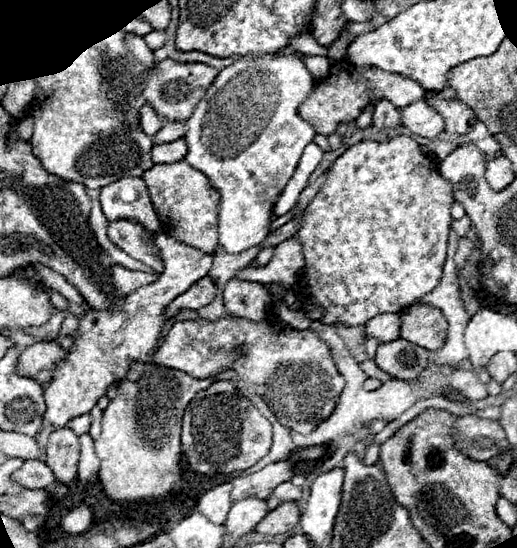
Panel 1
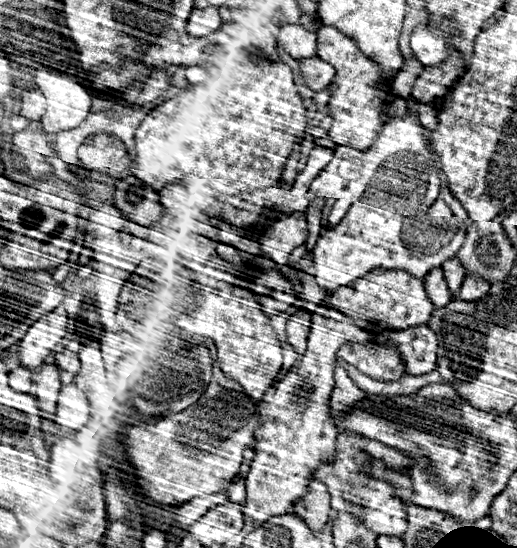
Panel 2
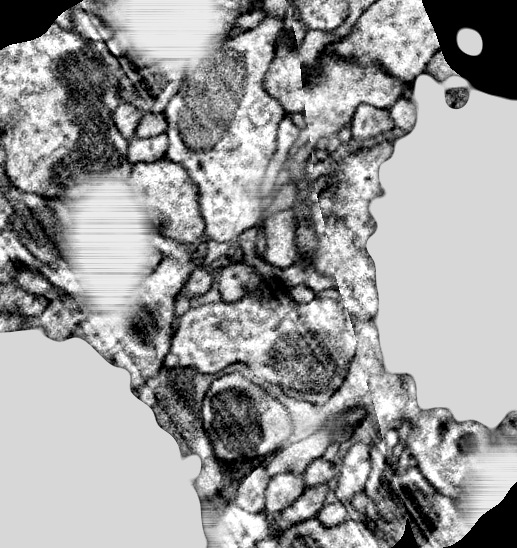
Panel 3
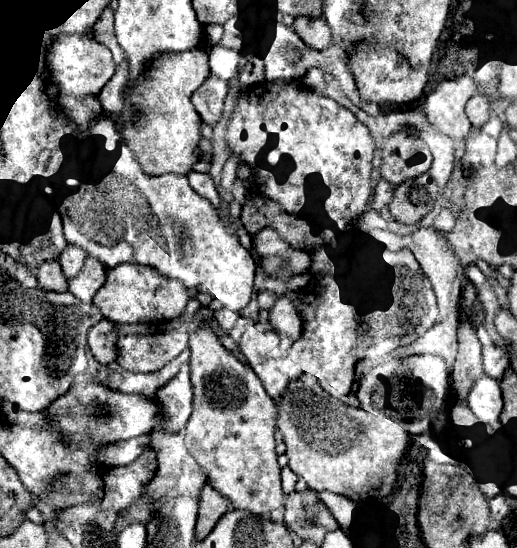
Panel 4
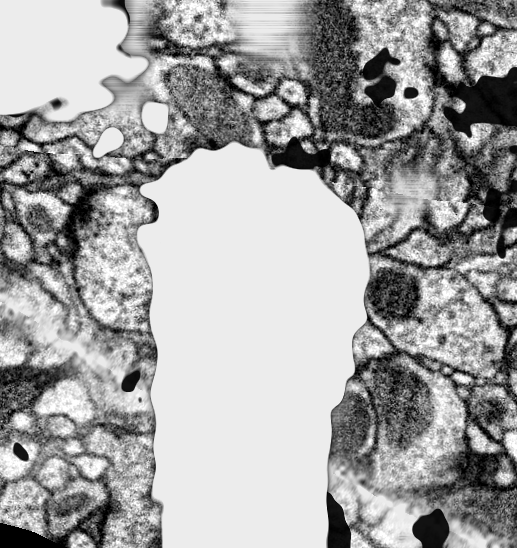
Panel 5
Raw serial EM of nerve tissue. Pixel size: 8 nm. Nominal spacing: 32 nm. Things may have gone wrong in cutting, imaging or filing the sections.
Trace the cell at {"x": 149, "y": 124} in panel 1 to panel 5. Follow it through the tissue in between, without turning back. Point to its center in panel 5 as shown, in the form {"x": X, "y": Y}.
{"x": 295, "y": 91}

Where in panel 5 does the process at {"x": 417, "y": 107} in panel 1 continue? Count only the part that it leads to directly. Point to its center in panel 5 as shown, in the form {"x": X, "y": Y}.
{"x": 66, "y": 160}

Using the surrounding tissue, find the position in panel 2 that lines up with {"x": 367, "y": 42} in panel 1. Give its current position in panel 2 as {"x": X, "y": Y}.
{"x": 394, "y": 56}

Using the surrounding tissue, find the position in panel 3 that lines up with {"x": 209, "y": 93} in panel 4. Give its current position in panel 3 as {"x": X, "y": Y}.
{"x": 376, "y": 120}

